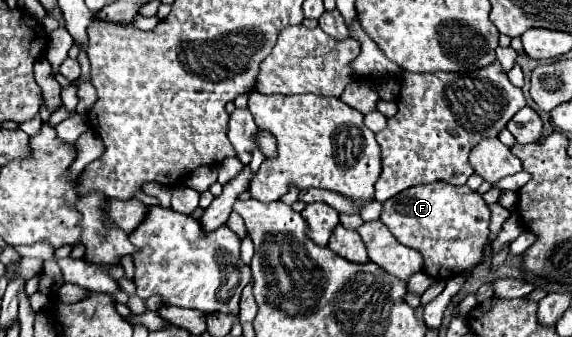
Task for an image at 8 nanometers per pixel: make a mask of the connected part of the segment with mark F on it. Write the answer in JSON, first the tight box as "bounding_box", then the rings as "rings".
{"bounding_box":[381,183,489,281],"rings":[[[431,183],[431,185],[419,185],[409,187],[407,191],[401,191],[399,195],[387,199],[383,203],[381,221],[389,227],[389,231],[395,235],[395,239],[407,247],[417,249],[423,255],[423,273],[437,279],[447,281],[471,265],[479,263],[487,235],[489,235],[489,205],[483,201],[483,197],[477,191],[471,191],[467,185],[449,185],[449,183]]]}

